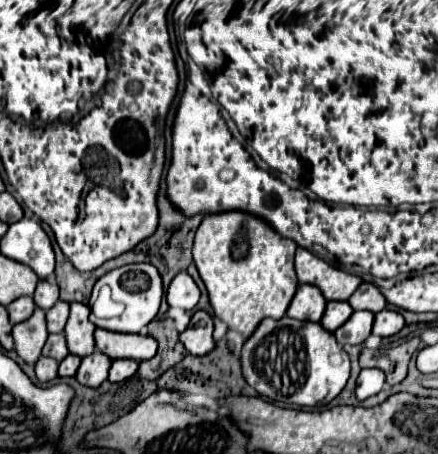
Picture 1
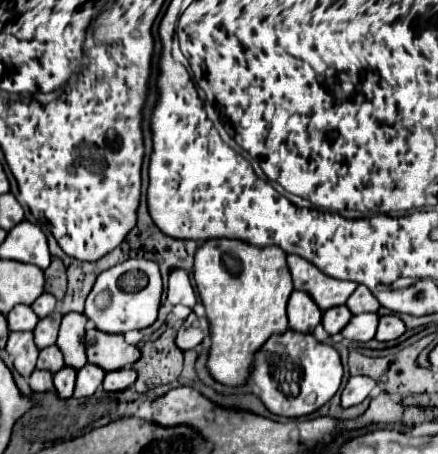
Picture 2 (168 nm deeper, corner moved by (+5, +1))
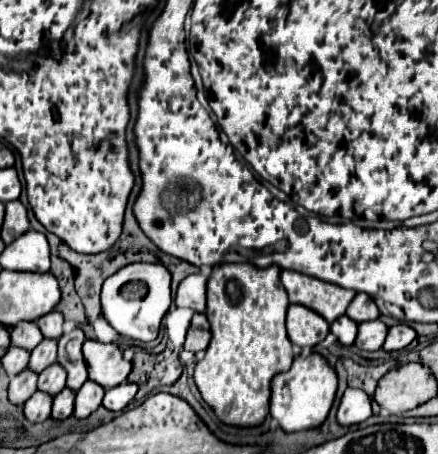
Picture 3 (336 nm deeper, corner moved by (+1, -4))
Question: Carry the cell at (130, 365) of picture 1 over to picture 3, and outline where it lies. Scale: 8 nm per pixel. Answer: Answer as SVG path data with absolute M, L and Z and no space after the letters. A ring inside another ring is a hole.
M122 382L120 386L114 386L114 388L108 388L106 394L104 394L104 406L108 410L114 410L114 412L120 412L128 406L128 402L136 396L138 392L138 386L134 382Z

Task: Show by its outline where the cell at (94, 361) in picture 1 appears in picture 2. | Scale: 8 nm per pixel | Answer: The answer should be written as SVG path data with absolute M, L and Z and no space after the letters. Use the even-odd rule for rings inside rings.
M88 363L86 367L82 367L78 371L78 377L76 377L74 397L76 399L80 399L80 397L92 397L96 393L96 389L102 385L104 375L106 373L100 367L94 367L92 363Z

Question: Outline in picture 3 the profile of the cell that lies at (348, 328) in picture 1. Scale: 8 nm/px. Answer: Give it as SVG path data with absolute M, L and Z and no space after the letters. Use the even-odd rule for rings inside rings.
M372 320L372 322L362 322L358 324L358 336L354 346L360 350L380 350L386 338L386 324L380 320Z

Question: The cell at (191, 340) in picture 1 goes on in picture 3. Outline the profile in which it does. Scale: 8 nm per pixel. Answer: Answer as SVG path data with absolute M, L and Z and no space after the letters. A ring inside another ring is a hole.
M194 314L186 342L184 342L184 350L190 350L190 352L206 350L210 344L210 338L212 334L210 334L210 324L206 314Z

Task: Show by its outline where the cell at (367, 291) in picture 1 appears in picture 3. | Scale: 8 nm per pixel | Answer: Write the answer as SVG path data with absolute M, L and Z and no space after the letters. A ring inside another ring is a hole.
M360 292L350 302L350 306L346 310L346 316L350 316L354 322L360 324L360 322L366 322L366 320L376 320L380 316L380 312L378 312L378 306L374 304L374 300Z

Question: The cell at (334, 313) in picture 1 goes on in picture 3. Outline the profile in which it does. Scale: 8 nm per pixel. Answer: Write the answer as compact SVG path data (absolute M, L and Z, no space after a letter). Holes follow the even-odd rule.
M340 316L330 324L330 332L340 340L340 344L350 346L354 344L354 338L356 338L356 322L350 320L348 316Z

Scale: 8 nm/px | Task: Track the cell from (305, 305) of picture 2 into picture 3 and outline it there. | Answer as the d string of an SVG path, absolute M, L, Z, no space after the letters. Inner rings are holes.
M290 304L286 316L286 328L290 342L294 342L296 346L310 346L310 348L322 342L330 332L328 322L320 314L300 304Z

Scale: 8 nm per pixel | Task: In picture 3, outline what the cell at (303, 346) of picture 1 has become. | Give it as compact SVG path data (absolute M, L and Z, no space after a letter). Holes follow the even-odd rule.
M312 352L310 356L294 356L292 368L286 372L278 372L272 380L272 394L270 394L270 416L278 420L280 428L286 432L298 432L320 426L334 402L338 388L338 374L330 362L320 356L318 352Z

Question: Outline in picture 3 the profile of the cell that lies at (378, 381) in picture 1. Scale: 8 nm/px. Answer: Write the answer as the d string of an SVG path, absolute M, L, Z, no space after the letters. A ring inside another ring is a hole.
M346 388L338 408L338 422L344 426L350 426L350 424L364 422L370 416L372 416L370 396L366 396L366 392L358 388Z

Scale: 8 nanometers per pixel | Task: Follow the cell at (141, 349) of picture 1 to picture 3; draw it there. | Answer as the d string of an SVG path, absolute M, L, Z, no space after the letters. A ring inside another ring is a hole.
M86 340L82 352L88 366L88 378L98 382L102 388L122 384L132 370L132 362L122 356L122 350L116 344Z

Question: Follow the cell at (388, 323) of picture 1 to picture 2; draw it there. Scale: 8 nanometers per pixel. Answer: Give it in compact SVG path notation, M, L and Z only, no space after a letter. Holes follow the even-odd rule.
M384 315L384 317L380 317L376 339L378 341L392 341L392 339L398 339L404 331L406 331L406 325L400 321L398 315Z

